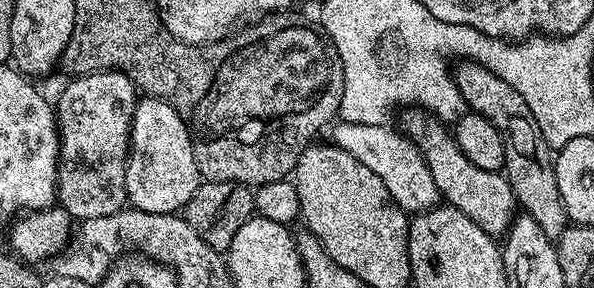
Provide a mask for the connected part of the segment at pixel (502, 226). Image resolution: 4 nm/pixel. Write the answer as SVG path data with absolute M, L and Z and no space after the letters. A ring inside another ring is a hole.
M420 107L406 113L409 114L405 117L403 133L416 145L427 167L431 167L431 179L435 179L438 194L453 208L463 211L463 215L467 215L467 219L471 219L471 223L475 223L475 227L482 229L488 237L504 238L519 209L504 172L483 171L483 167L475 167L475 163L471 163L471 159L459 151L446 122L438 121L436 116Z

